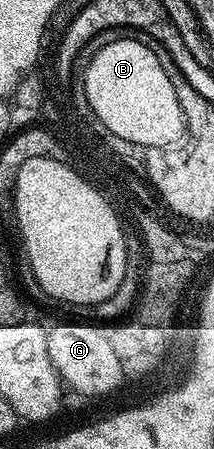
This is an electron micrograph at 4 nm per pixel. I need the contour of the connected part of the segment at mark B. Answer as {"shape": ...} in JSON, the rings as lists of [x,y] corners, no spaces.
{"shape":[[[111,41],[102,47],[83,70],[82,82],[94,115],[119,138],[157,147],[171,147],[184,140],[184,108],[174,95],[174,83],[142,41]]]}

